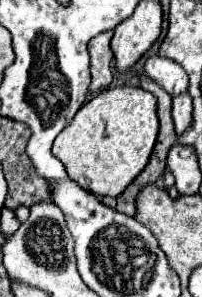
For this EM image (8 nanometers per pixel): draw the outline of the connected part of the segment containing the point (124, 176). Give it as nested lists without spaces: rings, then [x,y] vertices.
[[[141,87],[105,89],[87,101],[59,133],[53,155],[61,159],[67,175],[85,191],[117,197],[149,163],[159,131],[155,109],[155,97]]]

